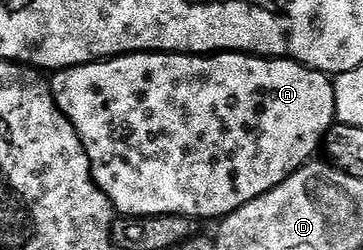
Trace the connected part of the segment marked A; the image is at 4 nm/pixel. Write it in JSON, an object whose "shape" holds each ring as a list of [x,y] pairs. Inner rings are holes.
{"shape":[[[124,54],[121,58],[108,58],[102,62],[90,62],[84,66],[70,66],[67,70],[60,70],[54,75],[55,79],[50,79],[49,85],[51,95],[57,104],[57,108],[69,120],[69,124],[73,124],[73,128],[77,132],[77,136],[81,140],[81,144],[85,148],[85,152],[89,156],[89,164],[91,165],[91,175],[95,177],[95,183],[101,188],[101,192],[105,192],[105,196],[109,196],[112,207],[120,215],[129,217],[141,216],[161,216],[162,214],[180,214],[186,218],[194,218],[202,220],[202,218],[215,218],[214,220],[222,220],[227,215],[232,214],[237,208],[241,208],[245,204],[249,204],[255,198],[261,197],[265,192],[269,192],[277,184],[281,184],[289,177],[294,170],[299,170],[302,166],[306,166],[308,162],[316,157],[315,149],[324,145],[326,136],[330,130],[336,125],[335,117],[335,84],[328,75],[311,70],[308,66],[303,66],[300,62],[292,62],[289,58],[257,58],[249,54],[212,54],[210,56],[196,56],[193,54]]]}

